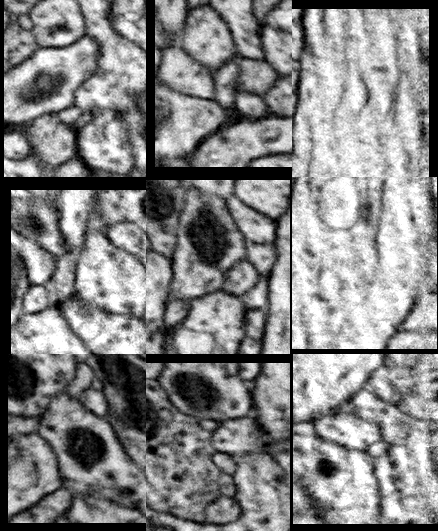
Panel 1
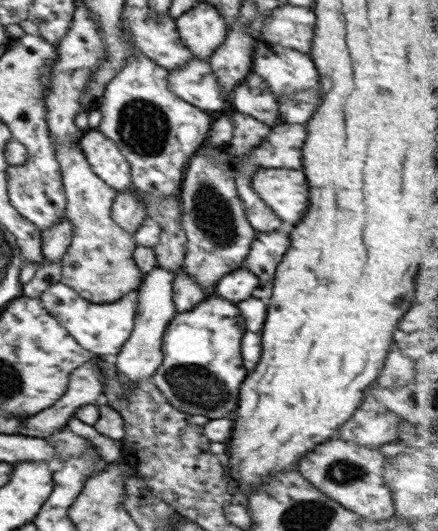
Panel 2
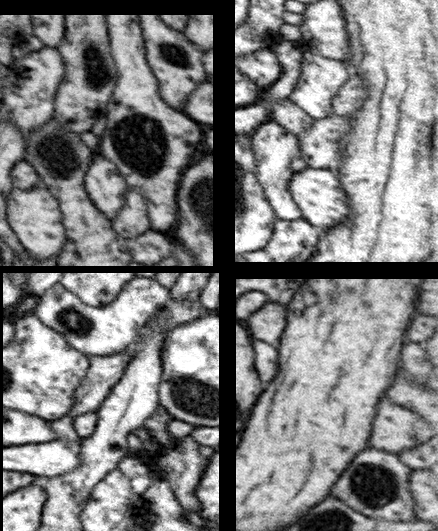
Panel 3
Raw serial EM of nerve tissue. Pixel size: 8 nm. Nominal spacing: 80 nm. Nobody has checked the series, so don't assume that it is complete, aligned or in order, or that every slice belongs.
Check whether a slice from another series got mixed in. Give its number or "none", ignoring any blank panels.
none

